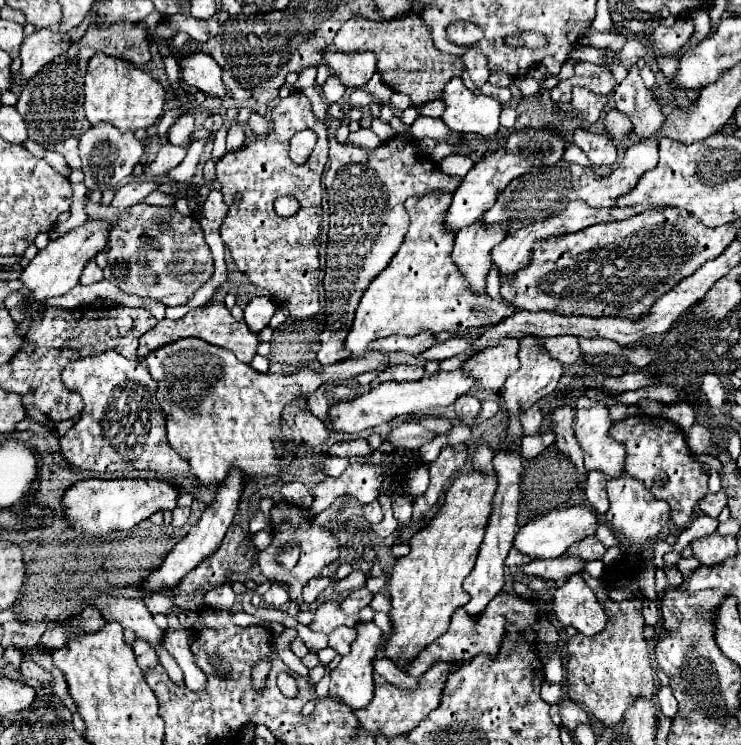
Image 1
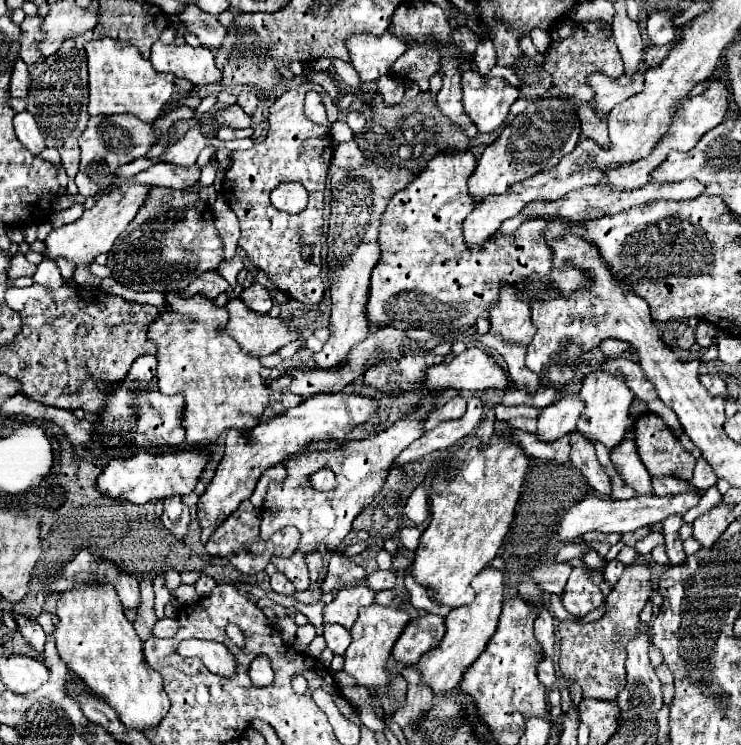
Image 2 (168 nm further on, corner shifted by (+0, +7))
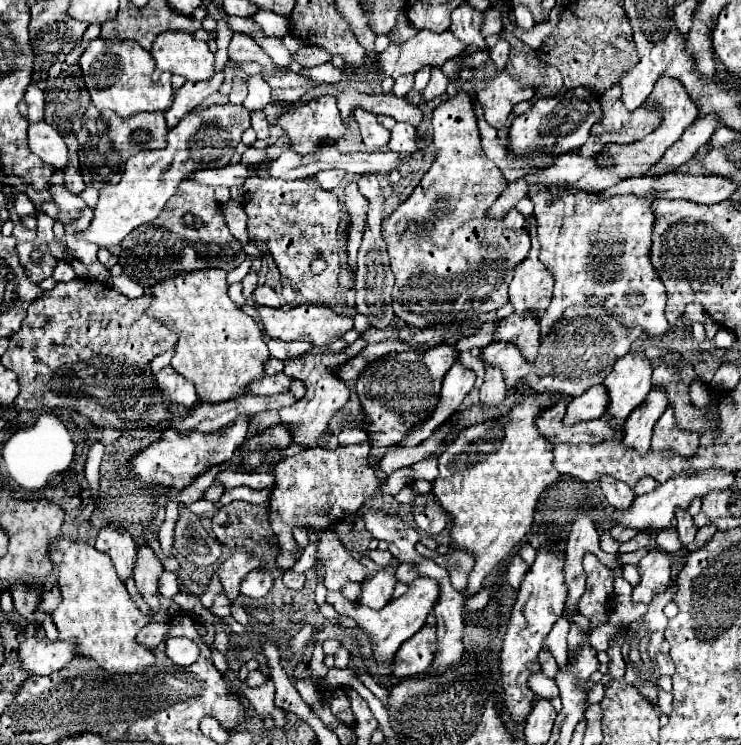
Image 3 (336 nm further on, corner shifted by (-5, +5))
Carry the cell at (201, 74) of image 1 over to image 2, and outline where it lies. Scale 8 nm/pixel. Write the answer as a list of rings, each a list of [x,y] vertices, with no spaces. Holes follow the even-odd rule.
[[[156,41],[150,61],[156,71],[168,71],[188,79],[192,85],[216,85],[222,79],[222,73],[214,65],[214,53],[208,47],[192,47],[188,43],[164,45]]]

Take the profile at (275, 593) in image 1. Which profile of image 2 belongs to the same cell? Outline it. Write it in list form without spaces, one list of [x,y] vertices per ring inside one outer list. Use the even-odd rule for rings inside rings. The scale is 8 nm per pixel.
[[[274,573],[272,577],[270,577],[270,585],[272,585],[272,589],[276,591],[276,593],[280,593],[280,595],[294,595],[294,585],[282,575],[282,573]]]

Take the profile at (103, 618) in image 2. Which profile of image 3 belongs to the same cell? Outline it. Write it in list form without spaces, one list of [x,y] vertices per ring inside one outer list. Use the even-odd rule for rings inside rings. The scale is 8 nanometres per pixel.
[[[57,539],[55,565],[59,569],[59,589],[63,601],[53,611],[59,641],[75,641],[75,655],[93,659],[109,673],[141,673],[153,665],[155,657],[149,647],[137,643],[137,633],[153,617],[139,613],[125,585],[117,579],[109,555],[99,553],[87,543]]]

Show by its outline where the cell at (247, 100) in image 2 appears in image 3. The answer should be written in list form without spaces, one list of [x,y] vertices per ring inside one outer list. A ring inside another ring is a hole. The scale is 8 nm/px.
[[[253,111],[251,117],[253,117],[251,127],[255,129],[257,139],[267,139],[267,137],[269,137],[269,125],[267,125],[267,117],[265,117],[265,113],[263,113],[263,111]]]

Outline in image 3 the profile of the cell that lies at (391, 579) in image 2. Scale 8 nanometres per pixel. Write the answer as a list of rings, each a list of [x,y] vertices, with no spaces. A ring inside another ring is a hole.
[[[401,563],[401,565],[397,567],[397,571],[395,571],[395,577],[397,577],[399,583],[409,585],[409,583],[417,577],[417,569],[415,569],[413,565],[409,565],[409,563]]]

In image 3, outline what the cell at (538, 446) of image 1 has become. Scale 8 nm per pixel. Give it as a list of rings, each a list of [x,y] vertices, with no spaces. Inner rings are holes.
[[[593,385],[583,395],[575,397],[567,403],[563,423],[575,425],[575,423],[581,423],[581,421],[599,419],[605,413],[605,403],[609,403],[609,399],[605,399],[605,387]]]

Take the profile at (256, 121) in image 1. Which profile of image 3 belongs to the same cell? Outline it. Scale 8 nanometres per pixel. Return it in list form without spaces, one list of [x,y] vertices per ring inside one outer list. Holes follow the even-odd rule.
[[[211,105],[201,113],[185,115],[179,125],[169,131],[165,149],[139,151],[127,161],[121,181],[115,185],[107,185],[99,193],[99,203],[93,211],[91,225],[85,231],[77,231],[75,237],[105,249],[119,245],[133,229],[153,221],[161,213],[165,201],[175,195],[179,181],[187,179],[191,171],[217,169],[229,165],[229,159],[235,153],[241,135],[249,127],[251,113],[243,105]]]

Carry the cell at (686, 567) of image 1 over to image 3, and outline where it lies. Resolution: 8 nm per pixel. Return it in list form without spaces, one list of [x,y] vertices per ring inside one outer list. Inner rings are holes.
[[[707,523],[705,527],[701,527],[701,529],[697,531],[697,535],[695,535],[695,541],[693,541],[691,549],[693,549],[693,551],[695,551],[695,549],[701,549],[701,543],[709,541],[715,531],[717,531],[717,527],[713,527],[713,523]]]

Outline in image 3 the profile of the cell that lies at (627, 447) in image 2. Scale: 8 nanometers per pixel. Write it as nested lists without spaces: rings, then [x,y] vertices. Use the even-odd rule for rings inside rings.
[[[651,389],[645,403],[641,403],[641,407],[637,407],[625,421],[621,443],[627,449],[633,449],[633,451],[645,455],[651,445],[653,425],[663,415],[665,409],[667,409],[665,393],[661,389]]]

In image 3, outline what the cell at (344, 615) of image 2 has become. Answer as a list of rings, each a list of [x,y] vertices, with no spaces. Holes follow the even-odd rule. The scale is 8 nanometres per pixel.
[[[395,559],[389,567],[377,571],[373,577],[365,579],[361,583],[361,597],[357,601],[357,605],[365,605],[371,609],[381,609],[385,607],[385,603],[389,603],[391,595],[393,595],[393,587],[395,587],[395,579],[393,579],[393,569],[397,569],[399,561]]]

